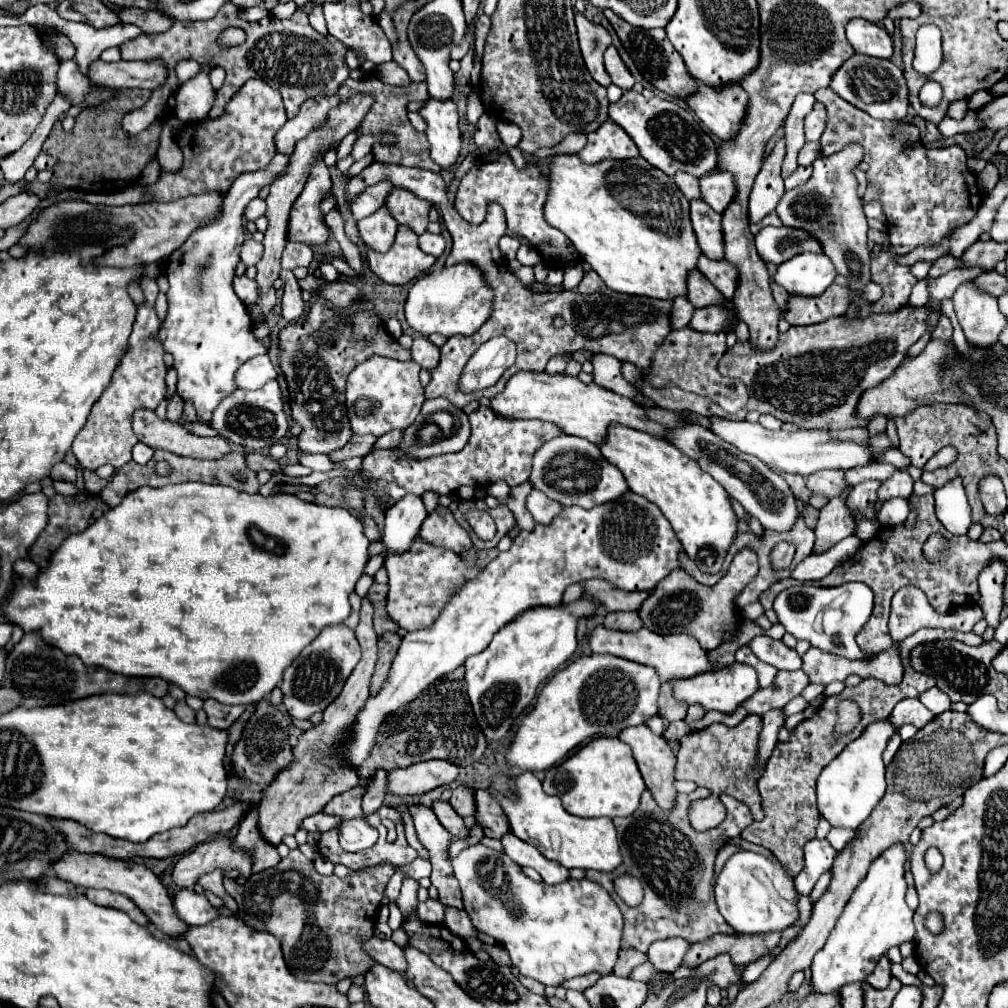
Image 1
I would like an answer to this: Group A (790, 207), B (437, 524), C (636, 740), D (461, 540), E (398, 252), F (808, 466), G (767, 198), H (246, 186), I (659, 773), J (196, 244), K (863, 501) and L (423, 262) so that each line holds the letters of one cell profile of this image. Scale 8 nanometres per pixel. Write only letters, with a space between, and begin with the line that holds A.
A
B D
C I
E L
F
G
H J
K

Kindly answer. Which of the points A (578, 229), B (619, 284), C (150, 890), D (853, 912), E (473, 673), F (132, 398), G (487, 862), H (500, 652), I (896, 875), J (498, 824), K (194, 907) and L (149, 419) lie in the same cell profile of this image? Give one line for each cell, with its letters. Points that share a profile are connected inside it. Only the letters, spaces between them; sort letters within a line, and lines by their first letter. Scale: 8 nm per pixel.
A B
C
D I
E H
F
G
J
K
L

